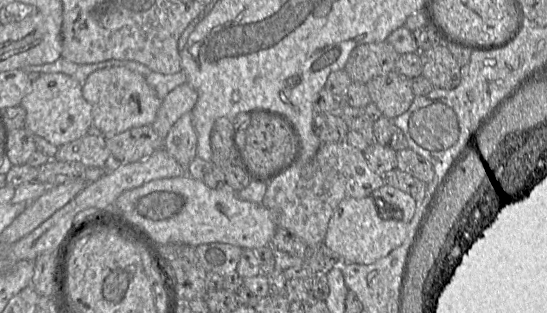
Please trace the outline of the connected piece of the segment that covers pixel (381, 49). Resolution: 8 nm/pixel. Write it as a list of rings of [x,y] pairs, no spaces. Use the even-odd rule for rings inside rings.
[[[387,41],[361,44],[352,50],[344,70],[353,82],[366,84],[393,71],[399,55]]]

